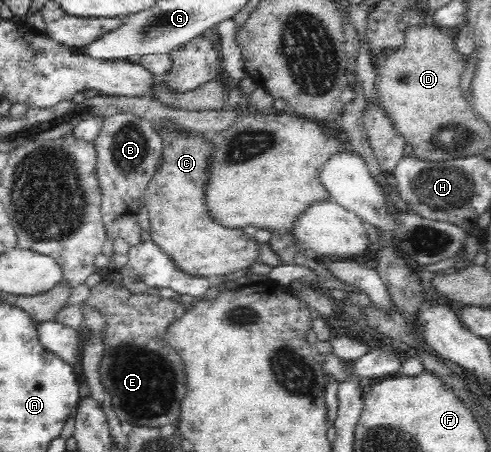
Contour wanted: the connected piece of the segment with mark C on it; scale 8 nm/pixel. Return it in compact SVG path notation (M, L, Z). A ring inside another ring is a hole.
M154 127L154 133L158 135L162 142L162 153L160 156L160 163L154 172L151 182L149 182L148 187L146 188L145 194L143 195L143 202L145 210L149 213L149 219L151 221L151 230L150 234L153 238L153 243L156 246L159 246L160 250L163 250L163 253L167 254L172 261L176 263L176 266L181 269L184 273L189 274L190 276L201 276L207 278L210 276L223 276L223 274L229 274L229 272L235 272L235 270L241 270L243 268L249 268L252 264L260 262L259 250L257 250L257 241L254 237L248 236L240 228L226 228L222 226L219 222L216 222L215 219L211 217L211 214L208 212L207 201L204 200L205 190L203 188L207 186L208 178L208 167L211 166L211 154L212 154L212 144L209 139L207 139L206 133L199 131L185 131L181 127L171 128L171 127Z

